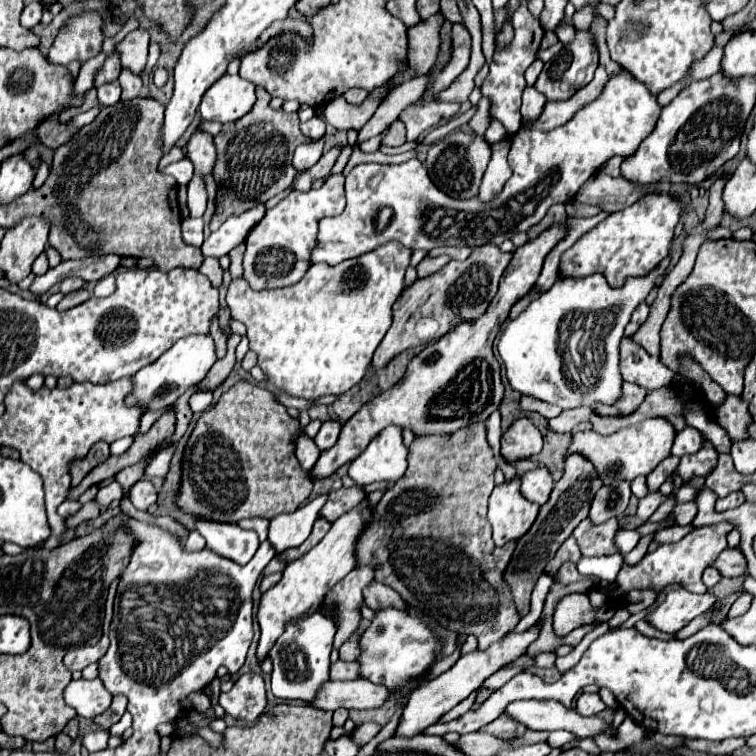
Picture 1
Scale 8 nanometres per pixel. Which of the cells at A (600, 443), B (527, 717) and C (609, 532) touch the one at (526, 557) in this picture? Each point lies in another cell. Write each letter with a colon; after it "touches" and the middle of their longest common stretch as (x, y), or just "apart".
A: touches (590, 462)
B: apart
C: touches (577, 525)

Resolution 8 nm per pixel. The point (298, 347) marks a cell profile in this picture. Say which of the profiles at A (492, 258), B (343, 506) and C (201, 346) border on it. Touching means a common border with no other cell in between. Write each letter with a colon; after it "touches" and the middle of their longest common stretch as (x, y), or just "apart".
A: touches (389, 326)
B: apart
C: apart

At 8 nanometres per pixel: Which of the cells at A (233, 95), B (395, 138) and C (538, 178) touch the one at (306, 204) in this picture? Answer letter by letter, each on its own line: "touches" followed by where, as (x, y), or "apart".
A: apart
B: apart
C: touches (326, 217)

